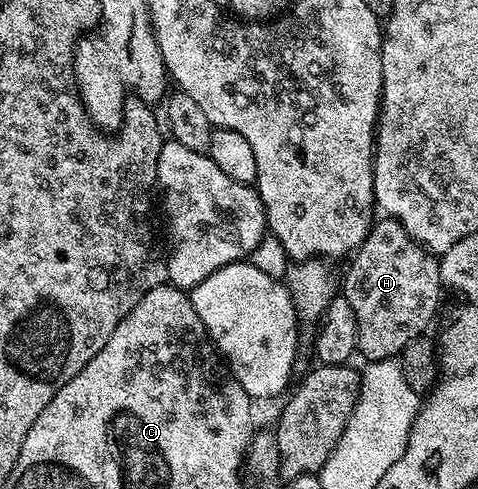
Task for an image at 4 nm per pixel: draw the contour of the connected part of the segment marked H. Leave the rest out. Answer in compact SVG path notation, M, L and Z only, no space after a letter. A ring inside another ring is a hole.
M381 217L373 221L372 231L351 255L348 264L342 297L350 300L350 308L354 308L354 320L358 320L356 349L359 357L364 357L368 362L396 358L406 348L406 344L410 344L410 340L421 337L427 331L424 329L431 324L432 317L440 306L442 283L439 257L419 246L395 218Z

